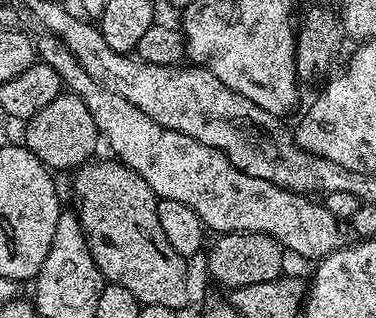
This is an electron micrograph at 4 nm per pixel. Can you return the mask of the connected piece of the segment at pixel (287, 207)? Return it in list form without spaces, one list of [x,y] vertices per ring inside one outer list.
[[[42,35],[36,41],[36,57],[48,67],[52,67],[60,75],[63,86],[69,92],[74,93],[84,101],[84,107],[88,107],[88,115],[96,123],[101,140],[110,144],[110,149],[115,158],[121,161],[123,165],[136,171],[148,187],[159,199],[176,199],[176,203],[184,203],[184,207],[192,207],[196,215],[200,215],[203,225],[207,230],[215,234],[224,233],[269,233],[282,244],[283,250],[295,253],[298,257],[314,257],[321,259],[327,257],[332,251],[342,248],[344,238],[342,238],[343,226],[335,219],[330,211],[325,207],[321,200],[311,199],[309,196],[293,193],[287,189],[276,187],[268,183],[268,179],[256,179],[256,175],[244,175],[244,171],[232,164],[230,160],[220,151],[208,147],[204,143],[196,143],[196,139],[188,139],[188,135],[180,135],[180,131],[172,131],[168,127],[160,127],[140,107],[132,107],[128,99],[121,95],[116,95],[113,91],[108,91],[108,87],[100,87],[84,67],[68,51],[64,42],[59,41],[57,37]]]

